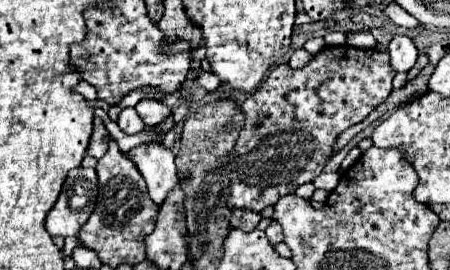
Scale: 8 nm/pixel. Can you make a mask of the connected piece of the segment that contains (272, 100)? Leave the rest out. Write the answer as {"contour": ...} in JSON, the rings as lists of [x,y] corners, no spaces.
{"contour":[[[328,45],[324,47],[322,51],[318,51],[316,55],[312,55],[310,63],[302,69],[292,69],[290,65],[278,65],[272,69],[272,73],[262,81],[262,85],[252,93],[248,95],[248,99],[242,103],[242,111],[244,111],[244,127],[240,129],[240,137],[232,149],[232,157],[230,157],[230,197],[228,197],[228,207],[240,207],[240,209],[250,209],[250,211],[262,211],[264,207],[268,205],[276,205],[280,197],[284,195],[290,195],[294,193],[296,185],[302,185],[302,183],[310,183],[314,177],[318,177],[322,173],[322,167],[324,163],[330,159],[330,153],[332,153],[332,145],[336,141],[336,137],[348,129],[350,125],[354,123],[360,123],[372,109],[376,109],[380,103],[384,103],[392,91],[392,79],[394,79],[396,71],[390,67],[388,63],[388,53],[386,51],[378,51],[378,49],[358,49],[358,47],[350,47],[350,45],[340,45],[340,47],[334,47],[334,45]]]}

